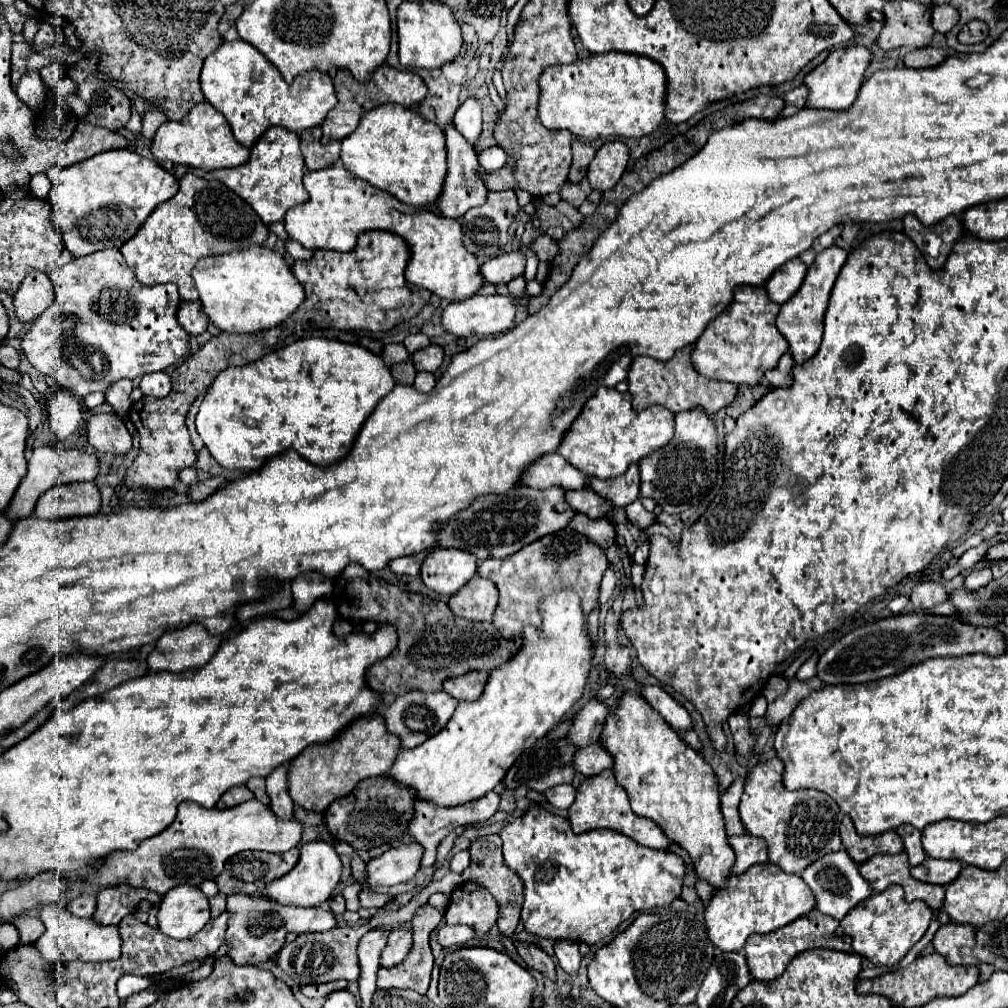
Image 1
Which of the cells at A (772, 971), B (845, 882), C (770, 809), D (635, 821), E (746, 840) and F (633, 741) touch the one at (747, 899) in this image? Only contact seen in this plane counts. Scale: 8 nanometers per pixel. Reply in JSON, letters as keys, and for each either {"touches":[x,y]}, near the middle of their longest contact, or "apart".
{"A":{"touches":[776,929]},"B":{"touches":[810,889]},"C":{"touches":[782,869]},"D":"apart","E":{"touches":[748,868]},"F":{"touches":[725,887]}}

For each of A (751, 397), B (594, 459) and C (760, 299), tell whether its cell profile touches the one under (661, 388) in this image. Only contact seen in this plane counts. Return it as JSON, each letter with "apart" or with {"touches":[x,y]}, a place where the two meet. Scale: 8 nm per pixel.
{"A":{"touches":[734,397]},"B":{"touches":[648,407]},"C":{"touches":[703,375]}}

